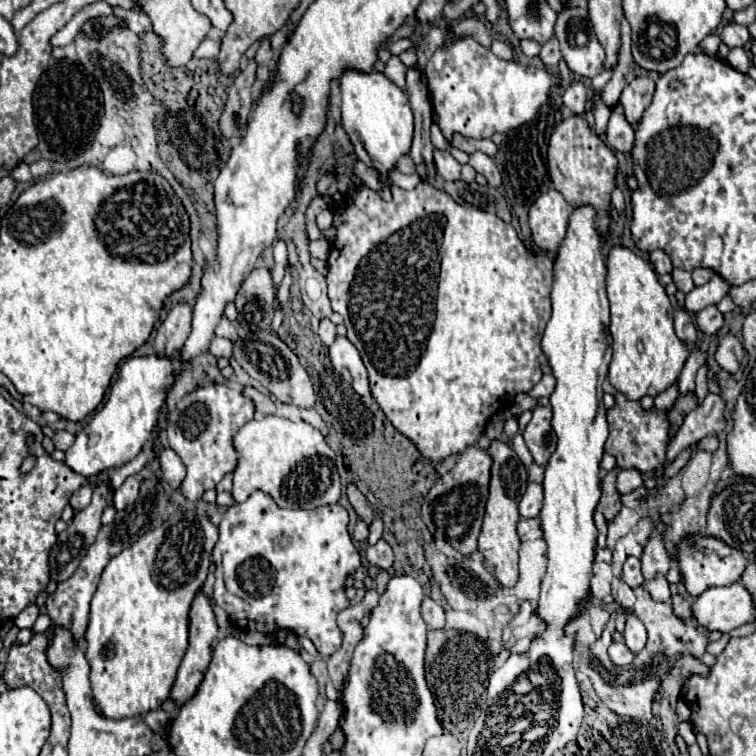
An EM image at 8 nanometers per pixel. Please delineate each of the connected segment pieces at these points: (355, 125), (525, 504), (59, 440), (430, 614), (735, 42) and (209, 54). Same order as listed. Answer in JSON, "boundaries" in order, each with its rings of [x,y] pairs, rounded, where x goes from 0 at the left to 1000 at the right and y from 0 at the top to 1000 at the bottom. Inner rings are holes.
{"boundaries":[[[[459,90],[451,101],[451,124],[454,169],[470,193],[474,210],[501,228],[520,225],[525,209],[541,201],[546,183],[546,151],[538,124],[499,93],[475,95],[467,90]]],[[[697,640],[697,648],[687,664],[687,680],[689,685],[705,685],[705,683],[713,683],[716,677],[716,659],[718,659],[718,648],[716,648],[716,640]]],[[[81,569],[81,571],[75,571],[70,577],[70,587],[73,587],[75,595],[89,595],[97,587],[97,582],[99,582],[99,577],[91,574],[91,571],[86,571],[86,569]]],[[[567,788],[560,791],[557,812],[560,812],[560,820],[565,823],[567,831],[586,831],[589,828],[589,807]]],[[[964,29],[956,40],[954,40],[954,53],[964,61],[964,63],[972,63],[972,61],[985,61],[993,50],[988,34],[980,34],[980,32],[972,32],[972,29]]],[[[279,50],[269,53],[266,61],[258,66],[258,74],[261,77],[282,77],[287,71],[287,56],[290,53],[279,53]]]]}

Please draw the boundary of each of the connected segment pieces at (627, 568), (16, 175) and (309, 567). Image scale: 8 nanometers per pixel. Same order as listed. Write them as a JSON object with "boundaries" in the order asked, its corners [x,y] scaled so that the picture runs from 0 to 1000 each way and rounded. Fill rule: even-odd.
{"boundaries":[[[[832,735],[824,746],[824,767],[835,775],[835,778],[843,778],[848,775],[853,767],[848,765],[848,743],[840,738],[840,735]]],[[[29,214],[25,218],[22,218],[16,230],[15,234],[21,239],[21,241],[36,241],[42,238],[42,233],[40,229],[38,218],[34,216]]],[[[337,648],[324,664],[303,669],[290,690],[290,714],[282,725],[284,799],[298,804],[306,823],[319,828],[324,836],[358,839],[366,831],[380,831],[393,841],[411,844],[427,870],[438,868],[454,849],[454,836],[446,828],[446,812],[462,802],[454,770],[478,749],[475,730],[459,704],[459,690],[459,675],[448,667],[422,669],[414,675],[377,675],[345,648]]]]}

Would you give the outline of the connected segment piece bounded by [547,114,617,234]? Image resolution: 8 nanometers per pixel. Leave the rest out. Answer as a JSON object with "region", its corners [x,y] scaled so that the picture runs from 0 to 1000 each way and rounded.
{"region":[[[753,153],[747,156],[729,177],[726,183],[726,201],[724,201],[724,220],[726,233],[734,243],[734,249],[747,259],[747,265],[755,272],[766,272],[769,267],[779,267],[790,278],[790,302],[792,310],[806,304],[806,286],[803,275],[808,270],[808,254],[813,249],[813,225],[816,225],[816,209],[811,198],[800,193],[798,185],[792,185],[790,177],[784,177],[776,167],[776,159],[771,153]]]}

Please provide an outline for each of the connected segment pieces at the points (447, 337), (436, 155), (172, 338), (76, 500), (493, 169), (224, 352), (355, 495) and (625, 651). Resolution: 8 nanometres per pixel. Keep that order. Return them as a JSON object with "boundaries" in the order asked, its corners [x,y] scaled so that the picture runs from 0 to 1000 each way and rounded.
{"boundaries":[[[[554,241],[546,251],[530,251],[528,246],[517,246],[515,251],[517,251],[517,265],[507,265],[499,254],[488,251],[485,246],[478,246],[467,262],[459,262],[459,265],[456,265],[456,272],[454,272],[454,275],[440,278],[440,302],[443,302],[446,307],[443,307],[443,317],[440,317],[440,323],[438,323],[440,333],[435,333],[435,344],[433,344],[433,352],[435,352],[435,360],[433,360],[435,397],[438,397],[438,407],[454,418],[454,426],[456,426],[456,431],[459,431],[459,447],[472,458],[472,463],[475,463],[475,468],[478,468],[478,474],[480,474],[480,479],[483,479],[483,484],[485,484],[488,505],[491,505],[491,521],[493,521],[493,526],[499,529],[499,534],[504,537],[504,542],[509,545],[509,550],[520,558],[520,563],[525,563],[525,569],[530,569],[530,574],[536,574],[538,579],[544,579],[544,585],[546,585],[565,606],[570,606],[570,608],[575,608],[575,611],[583,611],[583,608],[589,608],[591,603],[602,601],[602,598],[610,598],[610,595],[615,595],[618,590],[623,590],[626,585],[631,585],[634,577],[639,574],[639,569],[642,569],[642,561],[644,561],[647,550],[652,550],[655,542],[663,542],[663,540],[673,537],[673,534],[679,532],[681,521],[687,521],[687,519],[700,519],[700,516],[716,503],[716,497],[718,497],[718,495],[716,495],[716,481],[721,479],[721,471],[718,471],[718,466],[716,466],[713,452],[716,452],[718,437],[721,437],[721,431],[724,431],[724,426],[726,426],[726,421],[729,421],[729,397],[726,397],[726,389],[729,389],[729,376],[731,376],[731,347],[729,347],[721,336],[700,339],[700,333],[694,331],[692,320],[687,317],[687,312],[684,312],[684,307],[679,304],[676,296],[665,294],[663,288],[657,288],[657,286],[649,283],[649,280],[631,278],[631,275],[626,275],[626,272],[610,272],[610,270],[604,270],[589,251],[573,249],[573,246],[567,246],[565,241]]],[[[573,198],[573,212],[575,212],[575,222],[578,222],[578,230],[586,235],[586,238],[607,238],[607,228],[610,228],[610,217],[591,201],[591,198]]],[[[245,399],[231,402],[224,413],[221,421],[213,426],[208,434],[205,444],[205,463],[213,463],[213,468],[224,468],[224,463],[234,463],[239,452],[250,444],[250,431],[253,431],[253,405]]],[[[112,640],[112,643],[107,643],[104,648],[97,651],[91,667],[97,669],[99,677],[102,677],[102,675],[110,675],[112,669],[118,669],[118,664],[120,664],[120,653],[123,653],[123,646],[120,646],[118,640]]],[[[626,201],[626,204],[620,206],[620,217],[644,235],[647,246],[652,246],[652,249],[663,246],[663,230],[660,230],[655,214],[652,214],[644,204],[639,204],[639,201]]],[[[282,447],[276,466],[287,474],[303,474],[306,466],[308,466],[308,452],[300,450],[300,447]]],[[[462,640],[462,643],[459,643],[459,656],[462,656],[464,669],[467,669],[470,677],[475,680],[475,685],[478,685],[480,690],[491,693],[491,690],[493,690],[493,675],[491,675],[491,669],[485,667],[485,659],[475,651],[475,646],[470,646],[467,640]]],[[[811,849],[808,854],[806,854],[806,870],[808,870],[808,876],[811,878],[816,878],[816,881],[829,881],[829,878],[835,878],[837,876],[837,862],[824,852],[824,849]]]]}

